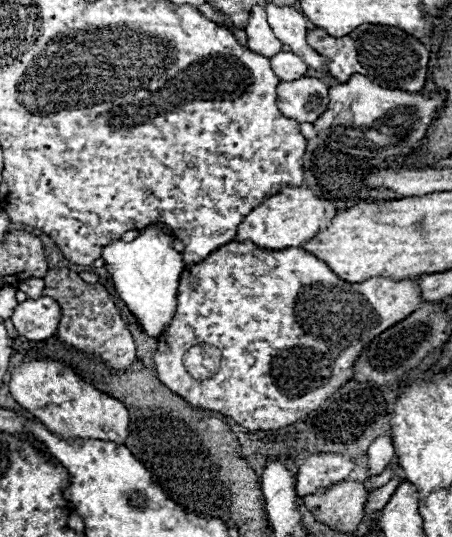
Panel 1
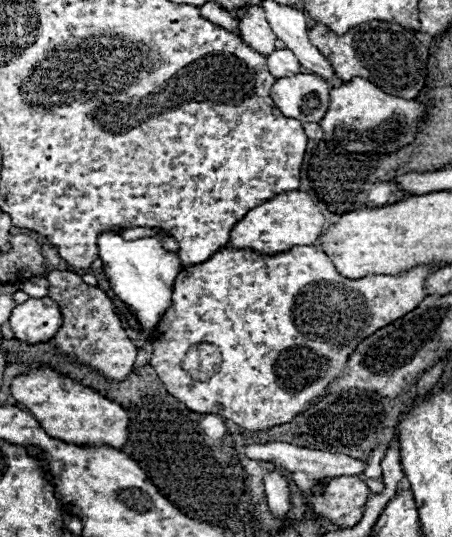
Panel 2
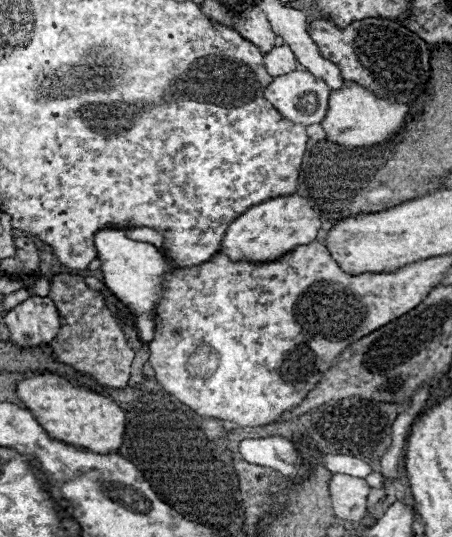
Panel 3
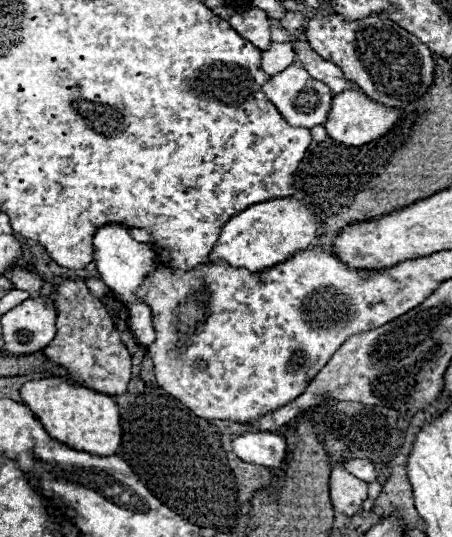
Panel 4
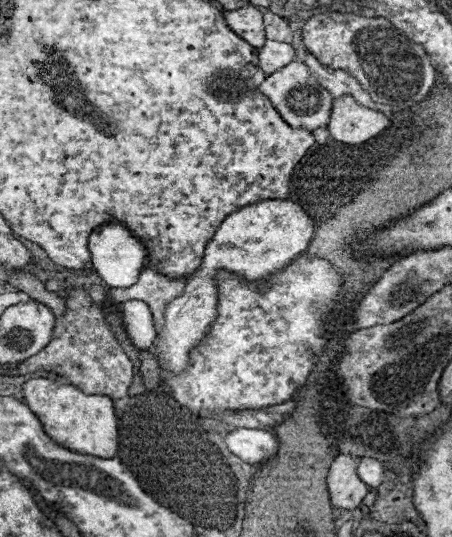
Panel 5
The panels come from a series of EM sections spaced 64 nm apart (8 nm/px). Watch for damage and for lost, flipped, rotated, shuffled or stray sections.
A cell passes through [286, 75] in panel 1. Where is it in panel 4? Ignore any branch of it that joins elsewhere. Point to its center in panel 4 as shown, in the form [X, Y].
[280, 56]

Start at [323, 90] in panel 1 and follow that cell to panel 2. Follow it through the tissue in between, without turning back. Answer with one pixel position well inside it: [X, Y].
[306, 99]

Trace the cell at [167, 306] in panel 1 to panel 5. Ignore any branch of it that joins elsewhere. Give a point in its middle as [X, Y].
[116, 255]

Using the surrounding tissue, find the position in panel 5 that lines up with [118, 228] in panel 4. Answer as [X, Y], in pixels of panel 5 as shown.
[118, 228]

